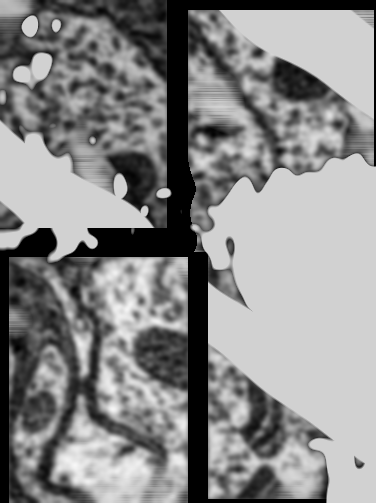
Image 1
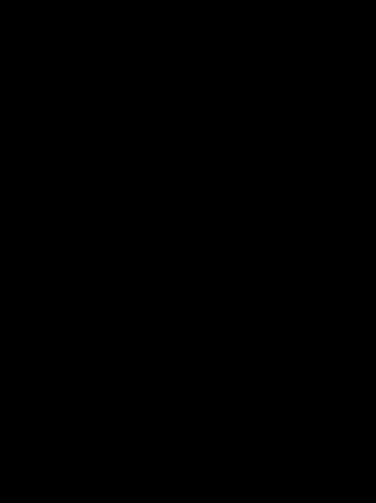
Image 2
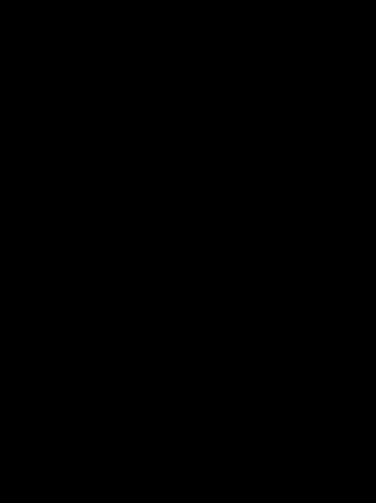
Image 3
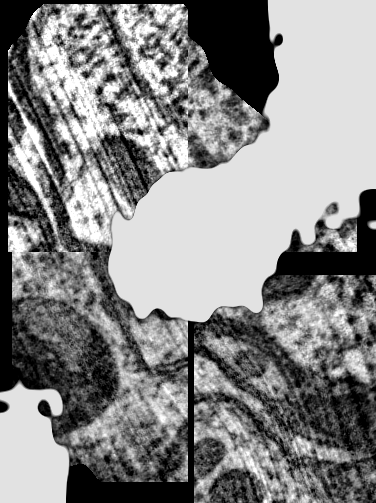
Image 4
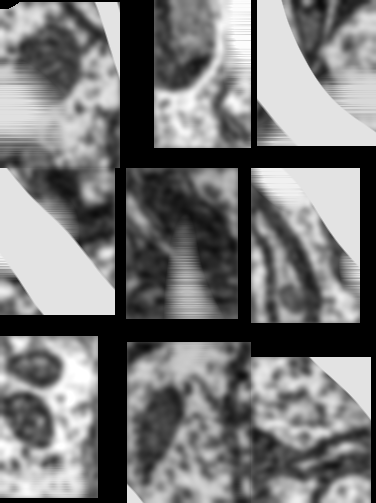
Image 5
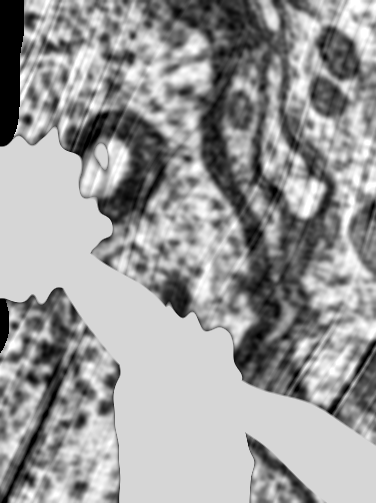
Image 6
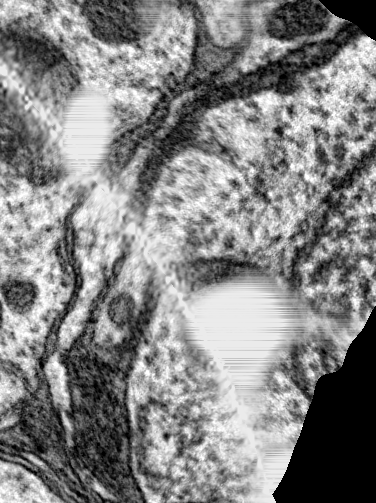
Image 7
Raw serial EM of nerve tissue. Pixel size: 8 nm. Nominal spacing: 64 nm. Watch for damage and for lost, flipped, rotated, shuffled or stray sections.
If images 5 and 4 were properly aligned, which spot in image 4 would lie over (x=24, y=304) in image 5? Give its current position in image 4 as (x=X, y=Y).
(x=335, y=295)

